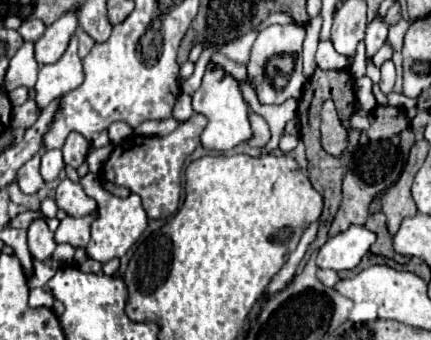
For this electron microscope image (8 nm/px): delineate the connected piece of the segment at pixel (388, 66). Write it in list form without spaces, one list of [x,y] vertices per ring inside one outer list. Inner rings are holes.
[[[389,60],[389,62],[385,62],[381,66],[381,82],[379,82],[379,88],[381,88],[383,94],[389,94],[389,92],[393,92],[393,84],[395,84],[395,66]]]

